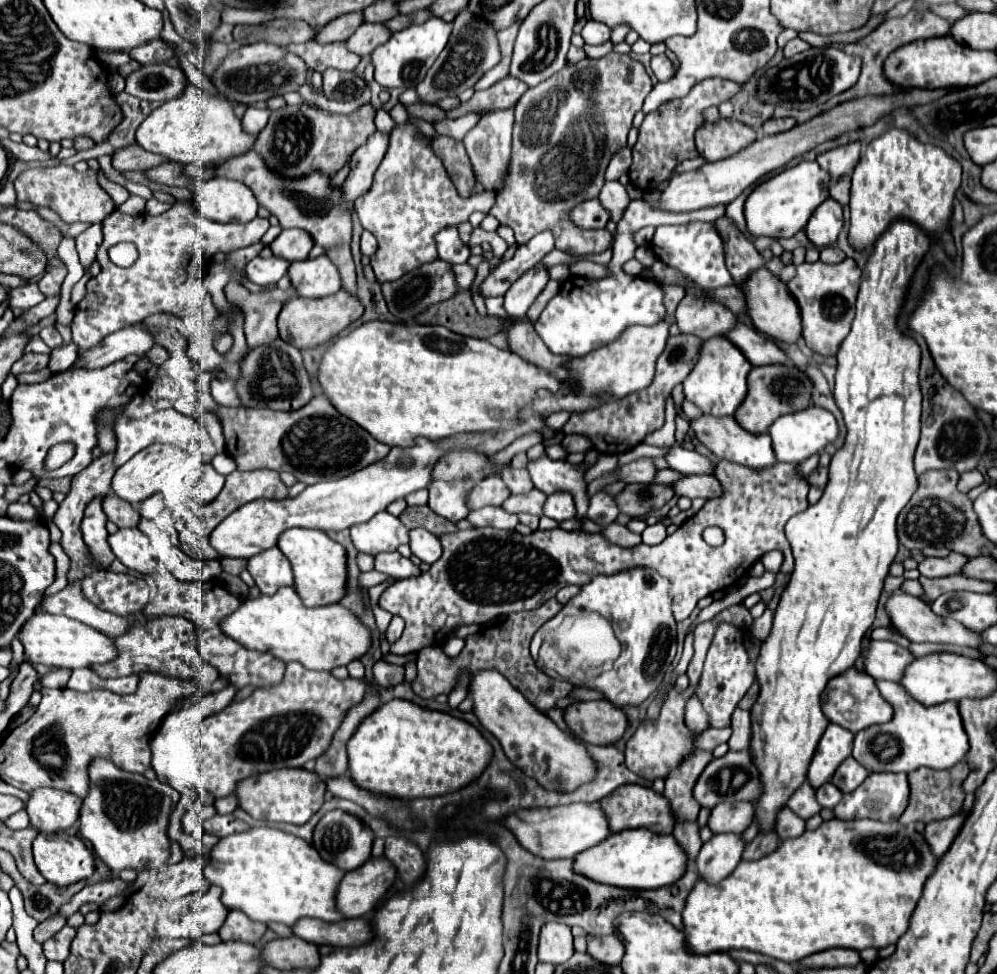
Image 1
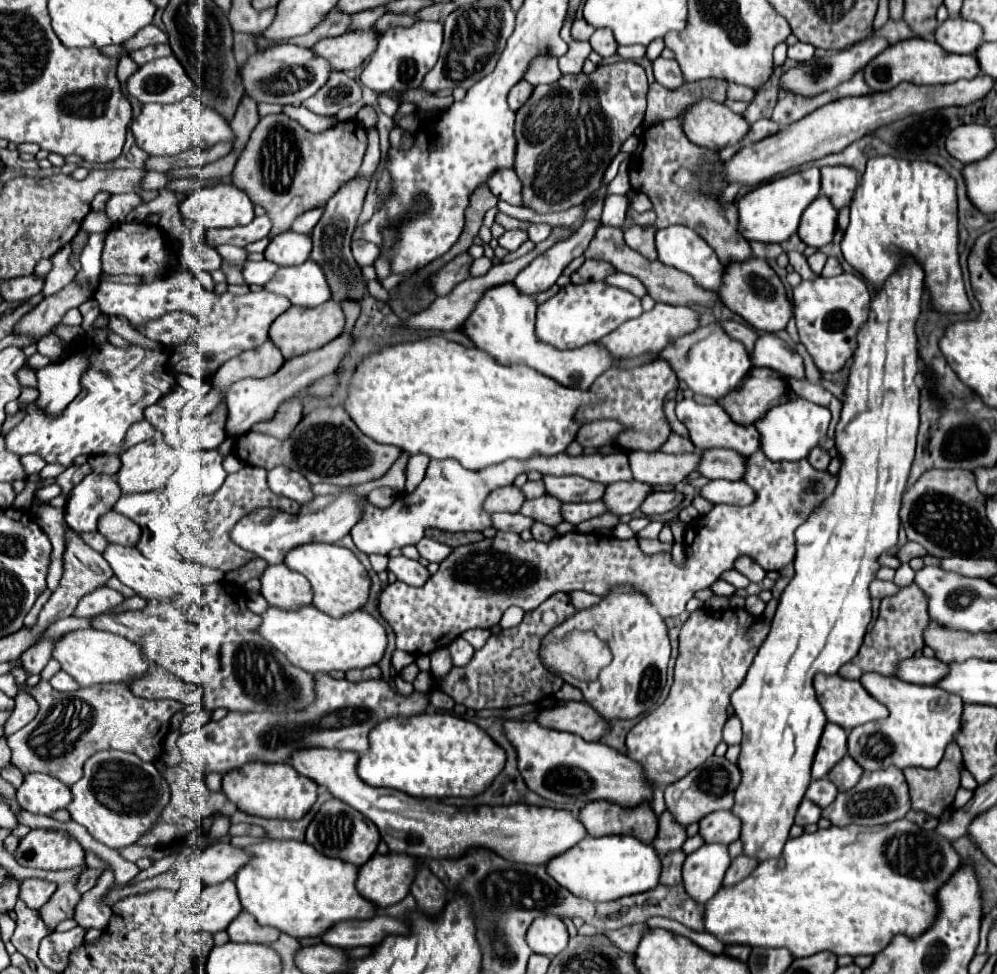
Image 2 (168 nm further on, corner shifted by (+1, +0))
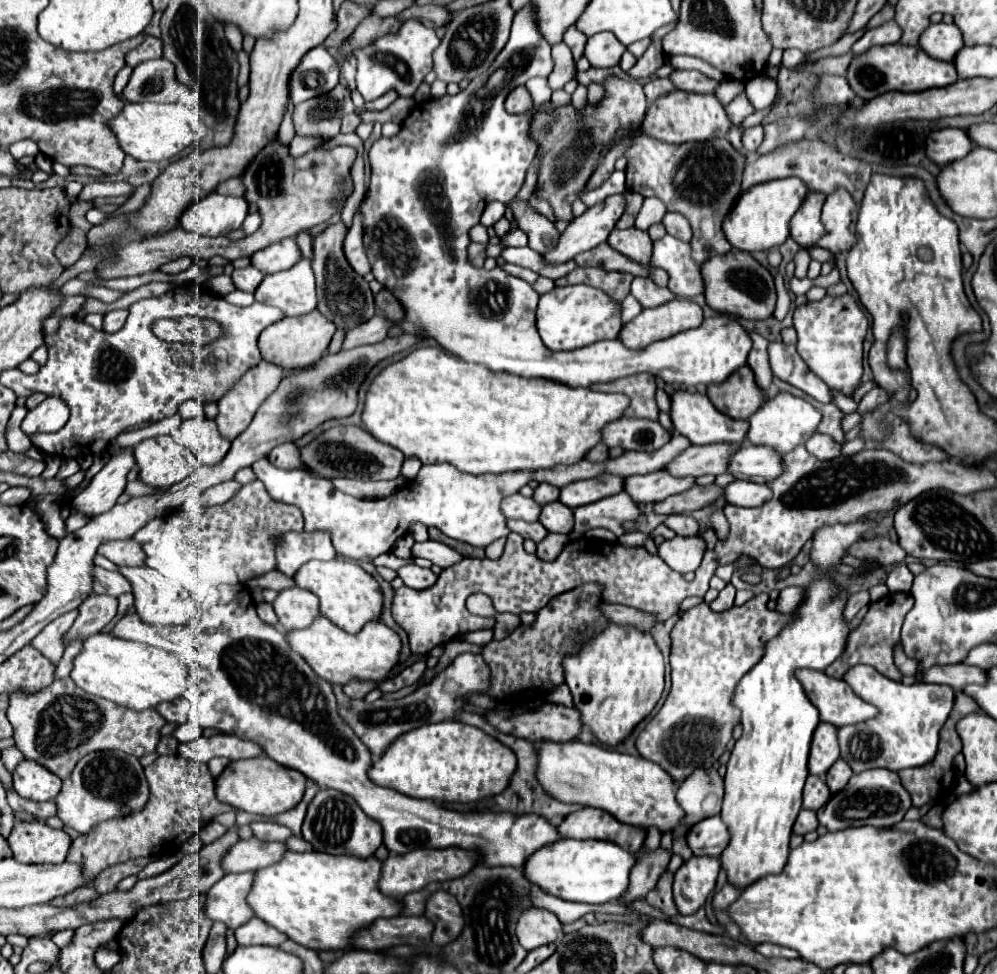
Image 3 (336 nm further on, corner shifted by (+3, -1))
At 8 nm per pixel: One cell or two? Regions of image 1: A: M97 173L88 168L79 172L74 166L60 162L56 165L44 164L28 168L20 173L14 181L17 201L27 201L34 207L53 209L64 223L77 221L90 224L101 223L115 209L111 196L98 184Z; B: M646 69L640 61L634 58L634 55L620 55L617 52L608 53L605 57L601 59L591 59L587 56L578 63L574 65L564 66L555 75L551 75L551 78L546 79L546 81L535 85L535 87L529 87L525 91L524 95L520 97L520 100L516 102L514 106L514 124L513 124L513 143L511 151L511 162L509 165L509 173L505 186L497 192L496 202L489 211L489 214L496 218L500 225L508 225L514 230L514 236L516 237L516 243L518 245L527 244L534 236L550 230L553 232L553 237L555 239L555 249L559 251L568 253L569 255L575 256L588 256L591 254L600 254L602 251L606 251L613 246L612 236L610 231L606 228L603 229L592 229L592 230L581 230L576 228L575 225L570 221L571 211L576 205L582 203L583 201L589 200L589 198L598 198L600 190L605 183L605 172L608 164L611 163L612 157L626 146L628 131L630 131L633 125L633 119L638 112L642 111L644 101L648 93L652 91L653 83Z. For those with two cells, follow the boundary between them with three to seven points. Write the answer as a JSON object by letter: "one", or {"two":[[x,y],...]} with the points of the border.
{"A":"one","B":"one"}

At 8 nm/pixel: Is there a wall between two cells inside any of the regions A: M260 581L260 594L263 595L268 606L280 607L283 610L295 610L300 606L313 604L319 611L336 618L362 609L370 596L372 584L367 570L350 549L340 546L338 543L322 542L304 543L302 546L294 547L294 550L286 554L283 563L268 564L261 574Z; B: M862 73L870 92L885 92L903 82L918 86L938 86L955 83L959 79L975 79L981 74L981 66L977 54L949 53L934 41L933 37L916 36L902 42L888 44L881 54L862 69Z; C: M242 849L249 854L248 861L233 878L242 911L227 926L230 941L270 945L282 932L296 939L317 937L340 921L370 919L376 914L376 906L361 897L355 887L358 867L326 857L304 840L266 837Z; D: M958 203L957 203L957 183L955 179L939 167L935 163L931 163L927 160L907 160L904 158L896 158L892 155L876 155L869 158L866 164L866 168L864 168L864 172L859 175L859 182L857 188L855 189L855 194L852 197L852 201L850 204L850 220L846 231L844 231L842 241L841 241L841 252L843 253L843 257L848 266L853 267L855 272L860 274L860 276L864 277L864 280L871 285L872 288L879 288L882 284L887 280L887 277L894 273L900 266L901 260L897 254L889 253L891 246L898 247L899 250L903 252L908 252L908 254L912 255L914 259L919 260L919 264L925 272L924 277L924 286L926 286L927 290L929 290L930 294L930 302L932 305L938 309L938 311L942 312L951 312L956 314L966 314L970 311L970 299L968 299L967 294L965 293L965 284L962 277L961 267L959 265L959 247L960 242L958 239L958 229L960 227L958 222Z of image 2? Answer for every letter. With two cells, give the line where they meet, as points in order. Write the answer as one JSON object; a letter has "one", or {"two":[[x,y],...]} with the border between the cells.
{"A":{"two":[[283,562],[302,574],[308,581],[312,594],[312,603]]},"B":"one","C":{"two":[[242,911],[248,912],[260,924],[271,926],[281,932]]},"D":"one"}

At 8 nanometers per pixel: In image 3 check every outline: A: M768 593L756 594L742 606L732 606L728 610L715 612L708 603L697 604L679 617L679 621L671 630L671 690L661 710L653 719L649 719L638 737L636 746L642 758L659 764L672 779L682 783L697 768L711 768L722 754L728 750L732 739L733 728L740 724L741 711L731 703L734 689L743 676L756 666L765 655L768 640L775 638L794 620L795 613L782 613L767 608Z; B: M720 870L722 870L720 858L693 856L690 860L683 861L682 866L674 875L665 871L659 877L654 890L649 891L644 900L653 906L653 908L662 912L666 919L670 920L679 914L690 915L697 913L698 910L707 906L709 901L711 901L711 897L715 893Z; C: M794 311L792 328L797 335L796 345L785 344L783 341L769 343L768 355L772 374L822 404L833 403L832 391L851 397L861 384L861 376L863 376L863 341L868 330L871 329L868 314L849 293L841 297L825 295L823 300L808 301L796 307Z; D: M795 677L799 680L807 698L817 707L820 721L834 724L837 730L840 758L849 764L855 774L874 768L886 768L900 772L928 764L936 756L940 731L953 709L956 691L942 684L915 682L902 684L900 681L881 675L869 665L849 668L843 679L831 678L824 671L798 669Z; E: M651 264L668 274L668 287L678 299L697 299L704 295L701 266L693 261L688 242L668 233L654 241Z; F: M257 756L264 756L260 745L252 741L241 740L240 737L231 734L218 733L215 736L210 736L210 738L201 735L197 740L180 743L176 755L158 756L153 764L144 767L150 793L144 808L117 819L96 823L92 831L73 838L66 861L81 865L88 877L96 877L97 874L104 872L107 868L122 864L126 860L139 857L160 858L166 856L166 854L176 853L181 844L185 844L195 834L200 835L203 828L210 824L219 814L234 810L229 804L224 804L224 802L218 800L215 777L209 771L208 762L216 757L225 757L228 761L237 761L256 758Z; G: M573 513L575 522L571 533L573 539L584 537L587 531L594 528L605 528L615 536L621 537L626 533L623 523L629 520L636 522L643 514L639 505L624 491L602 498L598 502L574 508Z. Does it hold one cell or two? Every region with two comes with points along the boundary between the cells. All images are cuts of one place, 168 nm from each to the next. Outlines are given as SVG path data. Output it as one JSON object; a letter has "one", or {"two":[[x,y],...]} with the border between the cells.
{"A":"one","B":{"two":[[674,875],[671,889],[672,900],[679,913]]},"C":{"two":[[796,345],[796,352],[808,369],[831,391]]},"D":{"two":[[843,678],[857,696],[876,708],[877,714],[857,723],[842,725],[838,729]]},"E":"one","F":{"two":[[176,755],[192,759],[207,763]]},"G":"one"}

